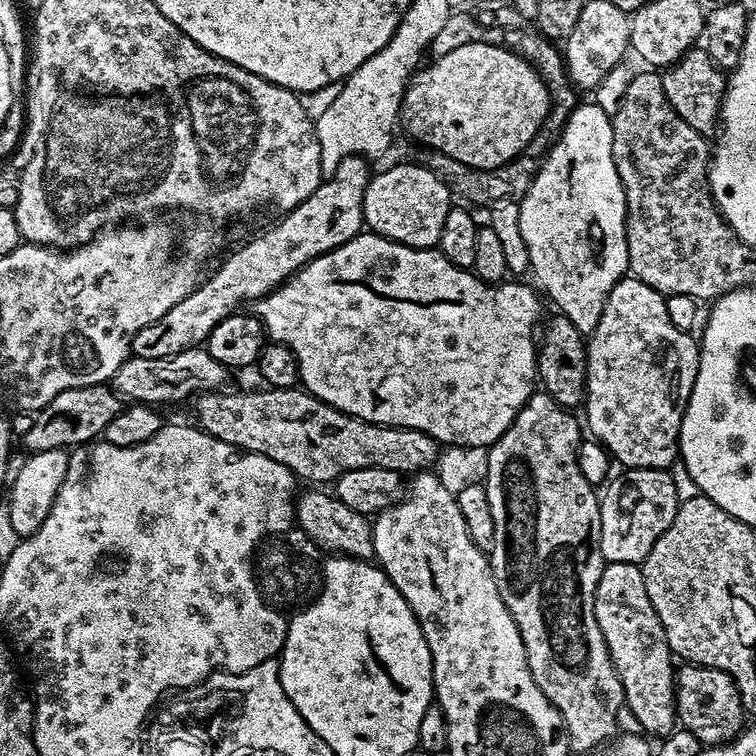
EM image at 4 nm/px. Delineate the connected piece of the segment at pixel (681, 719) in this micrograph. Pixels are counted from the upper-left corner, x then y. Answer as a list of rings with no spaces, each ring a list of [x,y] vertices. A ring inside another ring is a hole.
[[[685,663],[676,668],[676,714],[679,727],[691,730],[704,746],[726,744],[746,727],[744,703],[734,678],[701,664]],[[692,692],[696,693],[692,696]]]

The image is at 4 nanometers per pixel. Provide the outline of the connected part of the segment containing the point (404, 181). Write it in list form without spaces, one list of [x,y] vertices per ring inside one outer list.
[[[396,164],[369,175],[362,198],[364,222],[369,232],[411,248],[436,248],[442,238],[446,214],[454,206],[453,193],[422,165]]]

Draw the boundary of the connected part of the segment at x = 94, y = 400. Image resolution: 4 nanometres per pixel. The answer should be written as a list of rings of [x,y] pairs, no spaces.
[[[108,384],[62,390],[58,398],[54,398],[47,406],[35,413],[33,426],[22,437],[22,444],[28,447],[29,453],[34,453],[55,448],[71,450],[81,444],[93,443],[97,438],[103,437],[110,418],[114,418],[114,414],[118,414],[121,407],[120,397]]]

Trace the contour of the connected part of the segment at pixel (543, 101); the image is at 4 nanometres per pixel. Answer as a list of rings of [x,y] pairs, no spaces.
[[[473,39],[469,44],[460,44],[442,53],[429,68],[421,67],[412,75],[404,92],[399,123],[417,140],[417,145],[438,150],[473,170],[495,170],[527,149],[530,138],[538,134],[551,107],[552,97],[542,78],[522,57]]]

